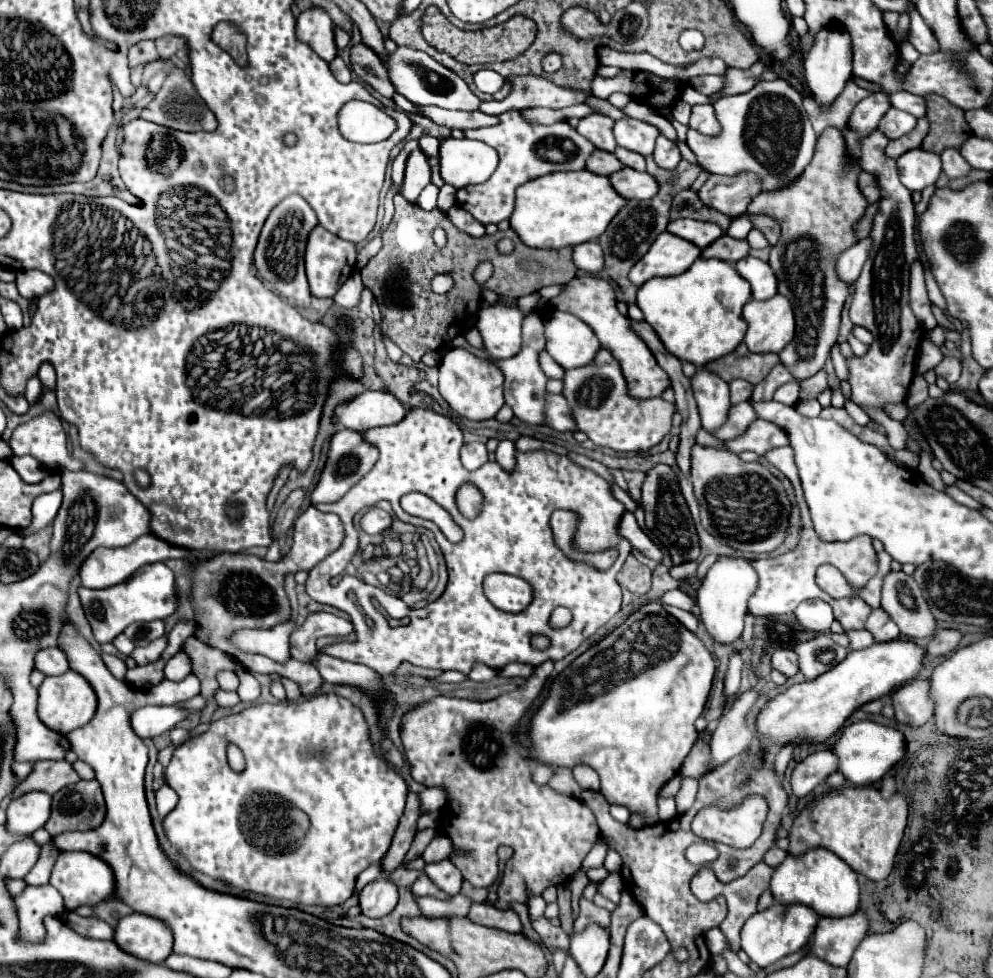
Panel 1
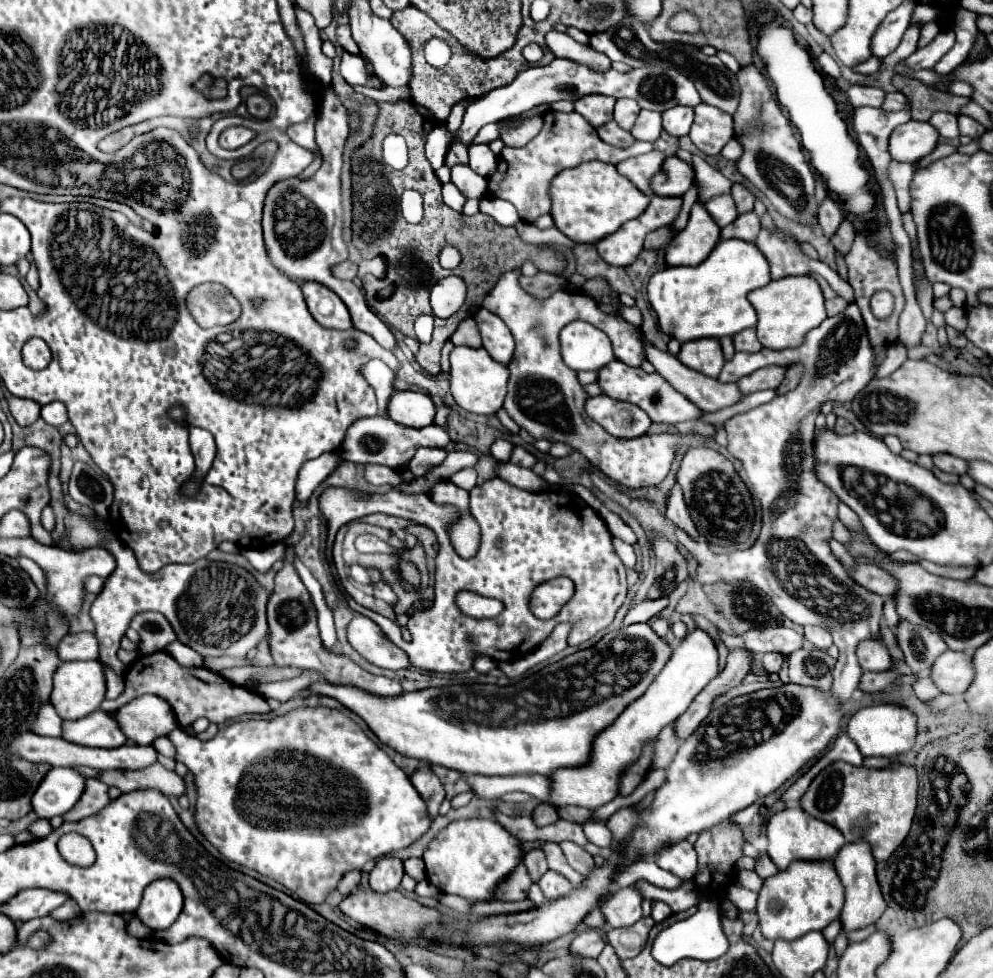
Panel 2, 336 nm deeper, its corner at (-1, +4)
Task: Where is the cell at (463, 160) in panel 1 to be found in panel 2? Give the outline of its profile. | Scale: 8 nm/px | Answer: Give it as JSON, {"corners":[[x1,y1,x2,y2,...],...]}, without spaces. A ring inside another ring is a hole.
{"corners":[[471,145,469,167,483,177,491,177,497,169,497,155,489,149,489,145]]}

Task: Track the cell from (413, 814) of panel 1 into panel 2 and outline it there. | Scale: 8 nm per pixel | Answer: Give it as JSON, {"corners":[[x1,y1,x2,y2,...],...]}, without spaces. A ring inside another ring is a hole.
{"corners":[[419,767,411,775,411,783,419,791,419,795,425,799,429,817,437,817,439,807,441,807,441,803,445,799,445,789,443,789,439,777,429,767]]}

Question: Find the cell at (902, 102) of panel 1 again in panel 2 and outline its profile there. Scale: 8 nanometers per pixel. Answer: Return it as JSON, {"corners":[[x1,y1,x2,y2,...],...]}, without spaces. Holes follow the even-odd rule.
{"corners":[[851,85,849,91,849,101,853,107,863,107,863,105,869,105,869,107,881,107,883,105,883,97,885,97,885,91,883,89,877,89,877,87,861,87,861,85]]}

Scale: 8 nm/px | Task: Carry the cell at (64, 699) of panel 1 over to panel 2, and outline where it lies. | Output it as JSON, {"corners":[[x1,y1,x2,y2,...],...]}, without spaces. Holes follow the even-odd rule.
{"corners":[[71,661,61,663,53,675,53,691,51,703,61,719,81,719,89,713,97,711,101,701,105,699,105,673,101,661]]}

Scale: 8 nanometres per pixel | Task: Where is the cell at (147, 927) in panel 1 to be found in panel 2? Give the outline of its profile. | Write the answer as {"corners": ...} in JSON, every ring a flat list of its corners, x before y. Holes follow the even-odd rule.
{"corners":[[157,879,145,889,137,915,149,929,161,931,173,925,181,909,183,909,183,893,179,885,171,879]]}

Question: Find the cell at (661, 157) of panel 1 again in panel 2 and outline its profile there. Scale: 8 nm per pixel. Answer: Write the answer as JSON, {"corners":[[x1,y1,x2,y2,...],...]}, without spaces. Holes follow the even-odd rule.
{"corners":[[677,105,663,113,663,129,675,137,687,135,693,123,693,109,685,105]]}

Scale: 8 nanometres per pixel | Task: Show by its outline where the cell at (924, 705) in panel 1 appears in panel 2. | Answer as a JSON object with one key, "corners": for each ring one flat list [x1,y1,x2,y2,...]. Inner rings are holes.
{"corners":[[945,651,931,669,931,679,939,687,941,693,961,695,969,689,975,669,971,663,971,655,963,651]]}

